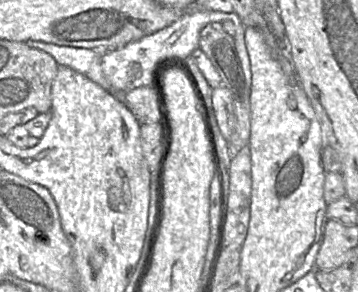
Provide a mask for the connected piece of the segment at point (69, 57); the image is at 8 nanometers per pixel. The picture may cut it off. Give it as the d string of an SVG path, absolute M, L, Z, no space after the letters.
M27 40L25 43L31 48L46 52L54 58L58 66L66 66L86 76L110 92L117 100L123 104L126 103L126 93L115 90L103 74L101 67L102 52L94 49L60 46L35 40Z

